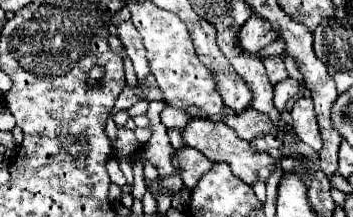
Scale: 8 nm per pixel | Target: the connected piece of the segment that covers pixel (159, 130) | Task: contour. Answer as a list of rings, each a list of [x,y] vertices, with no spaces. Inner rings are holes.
[[[152,101],[149,102],[149,108],[147,111],[147,119],[149,119],[149,129],[151,129],[151,139],[145,147],[145,159],[149,163],[155,165],[155,169],[159,171],[159,177],[157,181],[169,177],[175,169],[171,165],[171,155],[173,155],[173,147],[169,143],[169,137],[167,137],[167,129],[165,125],[159,121],[159,113],[163,111],[163,107],[166,104],[164,101]]]

